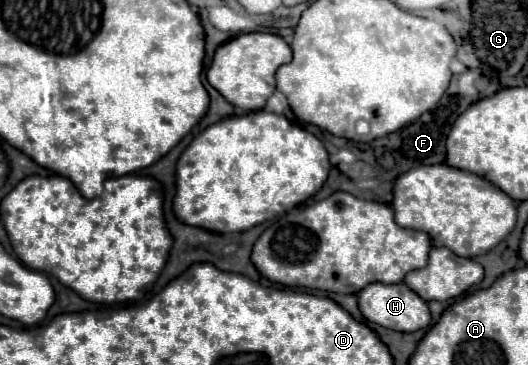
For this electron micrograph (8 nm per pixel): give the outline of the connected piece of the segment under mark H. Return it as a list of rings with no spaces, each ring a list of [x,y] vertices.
[[[382,282],[368,284],[364,290],[358,292],[358,304],[360,304],[360,312],[366,320],[380,324],[384,328],[390,328],[390,330],[398,330],[398,332],[416,332],[420,328],[426,328],[432,320],[428,302],[422,300],[416,292],[412,292],[404,282],[394,284],[394,286],[388,286]]]

